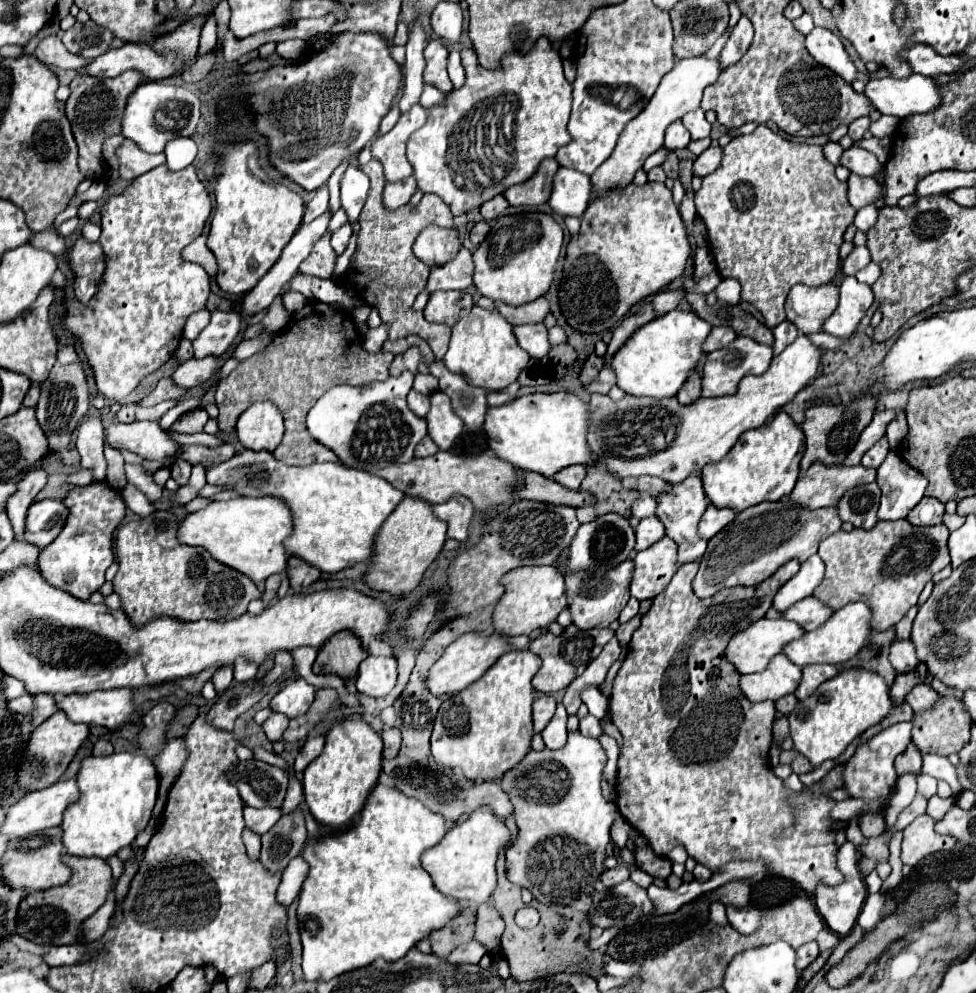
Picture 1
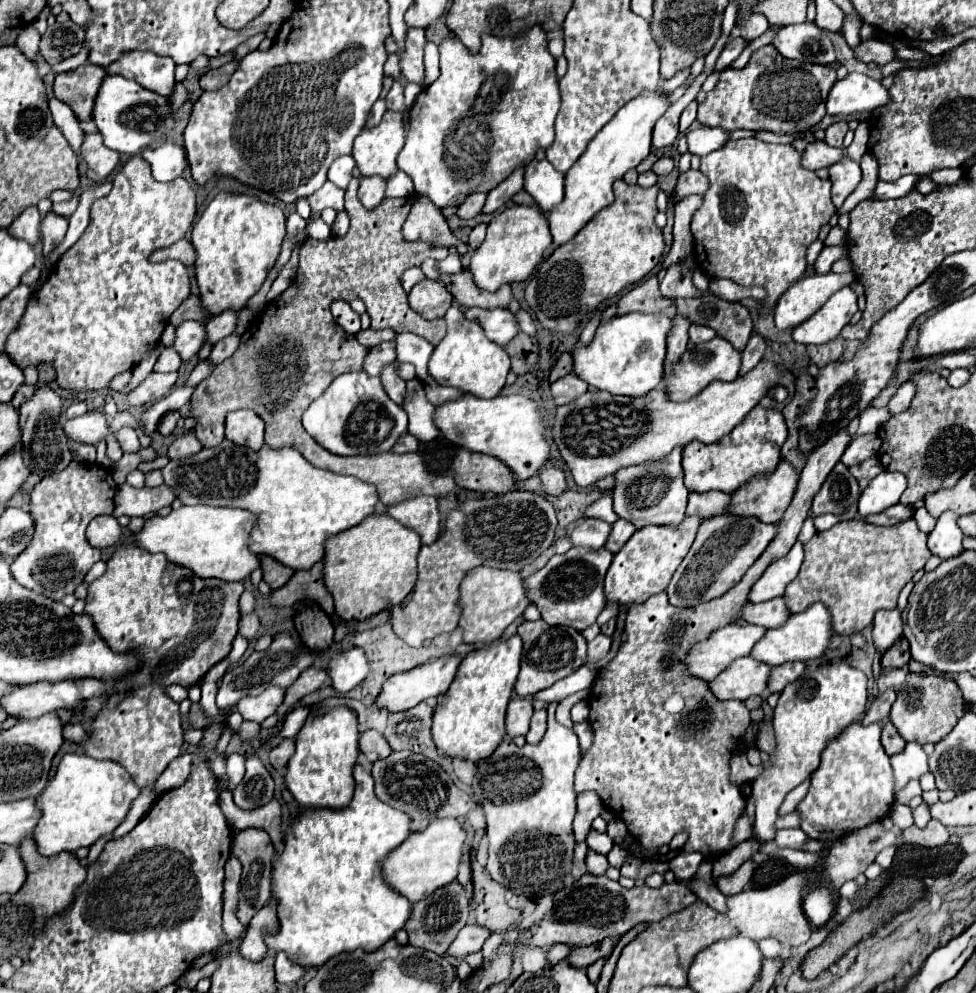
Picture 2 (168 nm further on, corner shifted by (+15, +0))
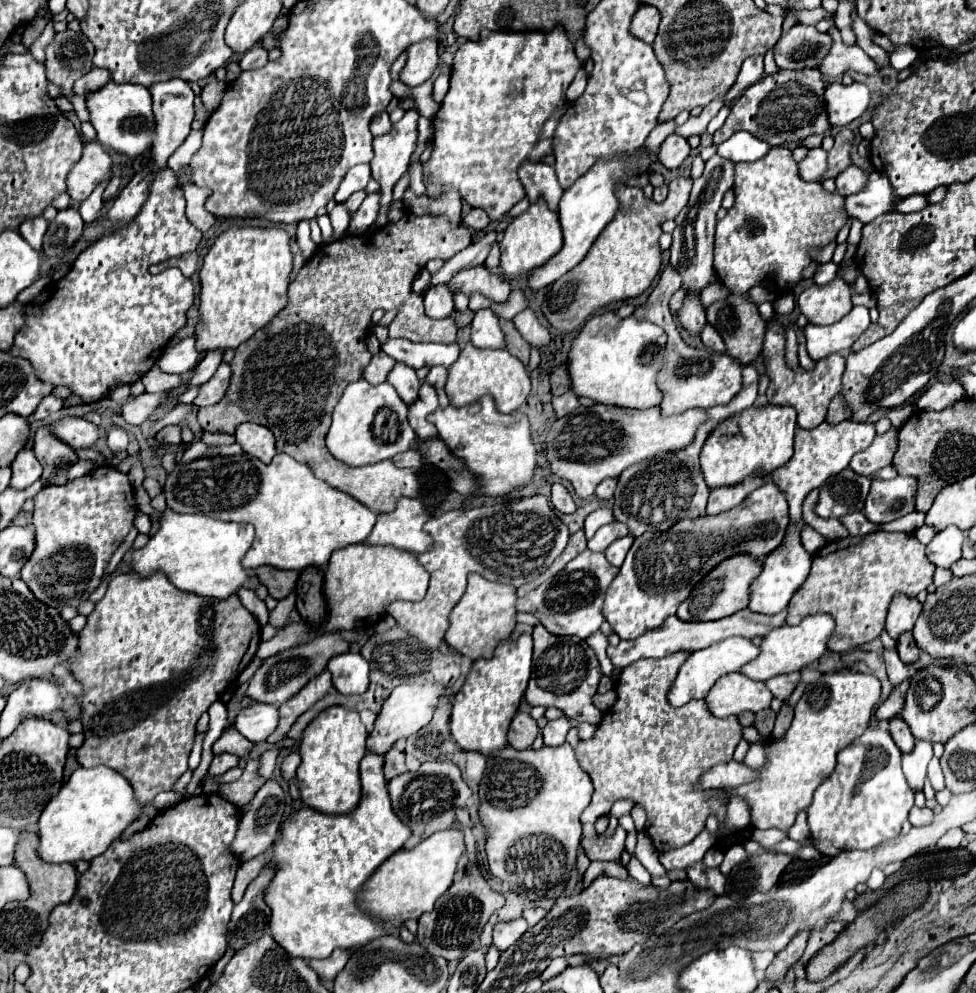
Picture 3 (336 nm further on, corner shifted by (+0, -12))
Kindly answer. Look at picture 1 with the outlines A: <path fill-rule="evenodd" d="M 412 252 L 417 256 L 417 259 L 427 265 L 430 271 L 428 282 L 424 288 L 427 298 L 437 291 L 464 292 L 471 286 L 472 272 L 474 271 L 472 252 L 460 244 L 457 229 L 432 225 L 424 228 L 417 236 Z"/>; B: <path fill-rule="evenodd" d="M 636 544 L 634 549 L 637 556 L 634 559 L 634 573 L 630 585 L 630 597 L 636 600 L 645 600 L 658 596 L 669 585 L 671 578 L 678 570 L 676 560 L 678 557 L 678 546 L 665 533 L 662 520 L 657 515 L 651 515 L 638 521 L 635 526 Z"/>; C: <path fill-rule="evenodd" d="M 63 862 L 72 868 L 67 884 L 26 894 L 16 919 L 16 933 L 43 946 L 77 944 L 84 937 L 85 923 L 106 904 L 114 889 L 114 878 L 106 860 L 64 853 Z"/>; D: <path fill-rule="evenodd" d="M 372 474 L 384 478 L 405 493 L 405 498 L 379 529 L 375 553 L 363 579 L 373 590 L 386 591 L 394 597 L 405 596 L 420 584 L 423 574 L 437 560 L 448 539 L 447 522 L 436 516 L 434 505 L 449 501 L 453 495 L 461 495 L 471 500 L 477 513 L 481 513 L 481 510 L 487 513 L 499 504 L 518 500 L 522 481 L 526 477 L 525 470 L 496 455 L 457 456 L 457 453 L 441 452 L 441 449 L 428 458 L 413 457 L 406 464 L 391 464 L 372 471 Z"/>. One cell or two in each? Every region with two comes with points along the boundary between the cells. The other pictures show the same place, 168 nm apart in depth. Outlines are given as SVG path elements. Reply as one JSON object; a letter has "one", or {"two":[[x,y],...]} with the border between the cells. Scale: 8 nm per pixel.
{"A":{"two":[[461,246],[453,259],[430,271]]},"B":{"two":[[665,535],[649,547],[637,551]]},"C":"one","D":{"two":[[405,495],[423,497],[434,504]]}}

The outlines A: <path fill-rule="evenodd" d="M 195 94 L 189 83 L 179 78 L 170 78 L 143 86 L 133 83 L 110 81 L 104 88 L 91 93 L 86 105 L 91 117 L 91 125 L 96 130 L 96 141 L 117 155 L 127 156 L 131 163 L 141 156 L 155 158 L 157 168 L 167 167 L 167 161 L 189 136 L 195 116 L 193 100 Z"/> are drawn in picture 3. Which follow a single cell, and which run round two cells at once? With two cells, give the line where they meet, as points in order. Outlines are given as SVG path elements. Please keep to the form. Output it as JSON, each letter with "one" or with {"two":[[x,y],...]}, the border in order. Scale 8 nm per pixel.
{"A":{"two":[[148,87],[151,96],[151,109],[155,120],[154,136],[149,148],[149,154]]}}

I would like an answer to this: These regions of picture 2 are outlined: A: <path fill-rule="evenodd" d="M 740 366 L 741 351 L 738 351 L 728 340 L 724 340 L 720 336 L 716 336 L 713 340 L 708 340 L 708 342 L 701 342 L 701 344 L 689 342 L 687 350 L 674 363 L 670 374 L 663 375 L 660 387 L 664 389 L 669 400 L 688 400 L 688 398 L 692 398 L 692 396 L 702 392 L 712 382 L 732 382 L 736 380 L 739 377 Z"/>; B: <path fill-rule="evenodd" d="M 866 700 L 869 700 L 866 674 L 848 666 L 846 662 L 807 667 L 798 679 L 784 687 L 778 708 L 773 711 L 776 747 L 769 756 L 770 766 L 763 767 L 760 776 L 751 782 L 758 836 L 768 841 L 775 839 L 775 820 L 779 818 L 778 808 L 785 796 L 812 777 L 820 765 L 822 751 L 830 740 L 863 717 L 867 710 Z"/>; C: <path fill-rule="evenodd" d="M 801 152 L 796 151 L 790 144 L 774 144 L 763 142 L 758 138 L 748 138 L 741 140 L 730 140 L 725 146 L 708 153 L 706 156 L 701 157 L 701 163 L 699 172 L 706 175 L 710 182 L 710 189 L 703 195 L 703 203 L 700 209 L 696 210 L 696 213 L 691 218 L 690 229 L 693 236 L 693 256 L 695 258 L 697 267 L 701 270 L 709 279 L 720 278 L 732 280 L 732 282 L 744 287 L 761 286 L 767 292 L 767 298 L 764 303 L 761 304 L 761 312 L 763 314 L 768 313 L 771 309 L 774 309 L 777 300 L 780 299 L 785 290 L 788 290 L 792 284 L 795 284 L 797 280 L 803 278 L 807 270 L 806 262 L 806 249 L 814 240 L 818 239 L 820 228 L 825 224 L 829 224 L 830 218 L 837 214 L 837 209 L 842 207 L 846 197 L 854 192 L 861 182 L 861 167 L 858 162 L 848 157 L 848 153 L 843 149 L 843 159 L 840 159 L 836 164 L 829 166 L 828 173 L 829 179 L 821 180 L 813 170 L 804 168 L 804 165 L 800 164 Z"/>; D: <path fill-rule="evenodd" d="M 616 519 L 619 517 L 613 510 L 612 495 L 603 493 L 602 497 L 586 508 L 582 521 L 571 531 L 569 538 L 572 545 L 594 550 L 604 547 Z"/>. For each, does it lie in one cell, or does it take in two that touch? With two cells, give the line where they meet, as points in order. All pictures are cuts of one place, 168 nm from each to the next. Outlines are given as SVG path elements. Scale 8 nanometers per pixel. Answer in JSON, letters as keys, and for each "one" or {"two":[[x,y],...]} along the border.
{"A":"one","B":"one","C":{"two":[[829,179],[831,184],[830,199],[836,209]]},"D":{"two":[[583,519],[590,516],[597,517],[604,519],[610,525]]}}

